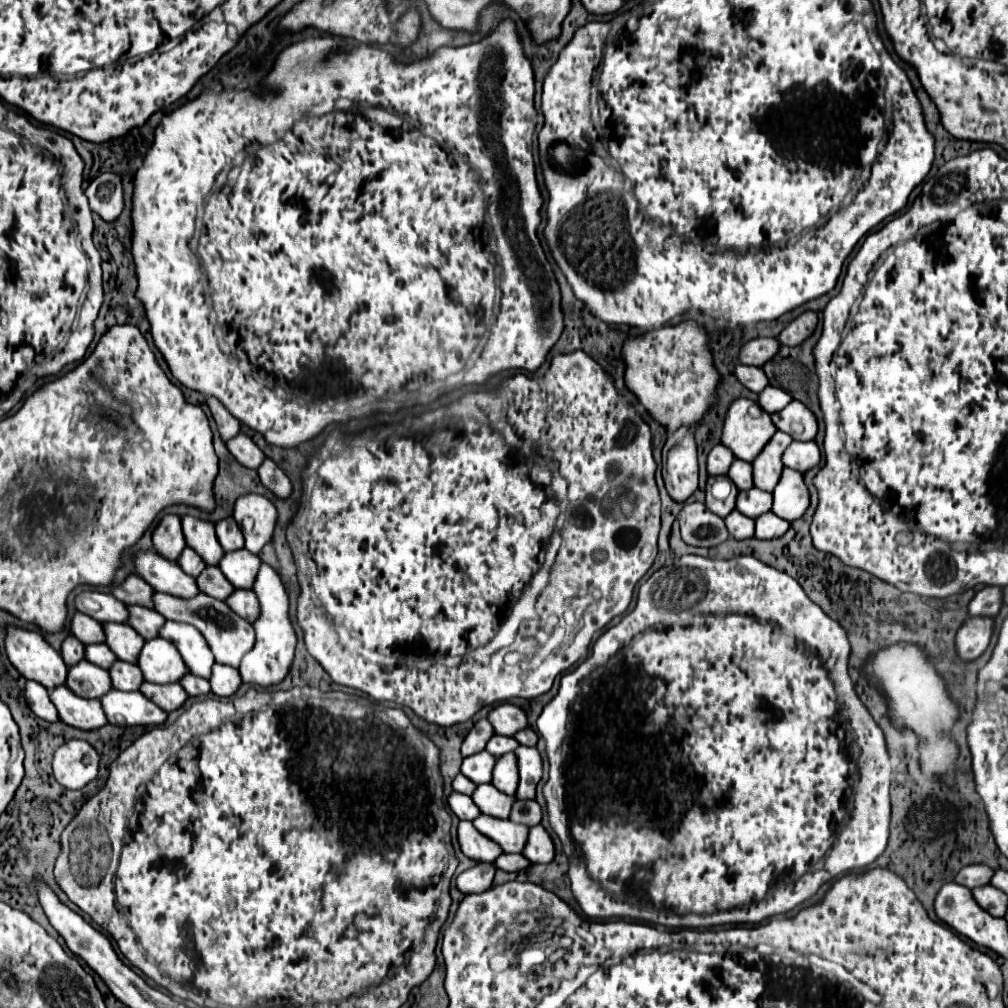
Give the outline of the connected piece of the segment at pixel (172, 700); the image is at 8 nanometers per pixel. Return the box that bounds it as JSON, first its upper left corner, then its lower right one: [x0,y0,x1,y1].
[140,681,188,713]

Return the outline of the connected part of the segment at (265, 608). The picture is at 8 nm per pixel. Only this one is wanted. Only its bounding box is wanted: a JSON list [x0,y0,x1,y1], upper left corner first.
[238,563,296,687]

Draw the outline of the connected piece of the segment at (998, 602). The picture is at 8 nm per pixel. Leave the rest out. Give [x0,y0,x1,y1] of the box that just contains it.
[968,587,1002,617]

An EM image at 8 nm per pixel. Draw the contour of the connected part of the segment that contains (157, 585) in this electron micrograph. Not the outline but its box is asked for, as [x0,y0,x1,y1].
[134,549,198,597]

